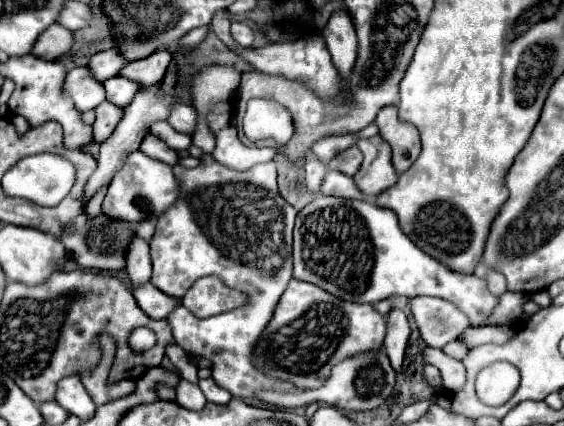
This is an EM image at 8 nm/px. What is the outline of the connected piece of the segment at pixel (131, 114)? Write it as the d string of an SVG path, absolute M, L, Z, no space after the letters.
M159 83L159 85L153 85L153 87L149 87L149 89L145 89L143 93L137 93L135 99L131 101L131 105L127 105L123 119L121 119L119 125L115 127L115 133L113 133L107 141L103 141L101 153L99 153L99 159L97 159L99 165L97 165L95 173L89 177L87 187L85 187L85 199L87 199L87 201L95 195L95 191L97 191L101 185L109 185L109 181L113 179L113 175L121 169L125 157L127 157L131 151L139 149L139 143L141 143L143 135L149 131L151 123L155 123L155 121L159 121L159 119L167 119L169 109L171 109L171 103L173 103L175 99L173 99L173 91L171 91L167 97L159 97L159 87L161 87L161 83Z

